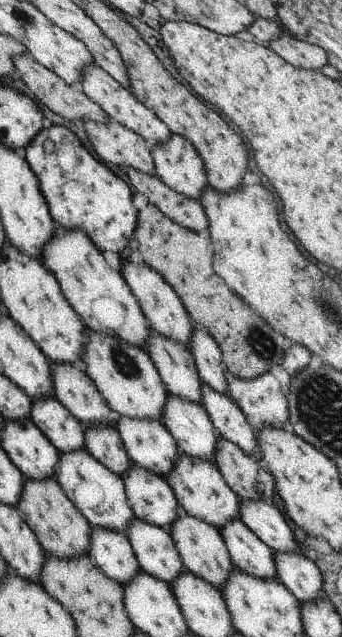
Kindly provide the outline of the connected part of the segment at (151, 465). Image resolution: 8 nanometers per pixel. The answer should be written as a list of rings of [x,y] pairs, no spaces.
[[[119,417],[114,427],[130,464],[165,478],[178,456],[178,448],[161,421]]]

